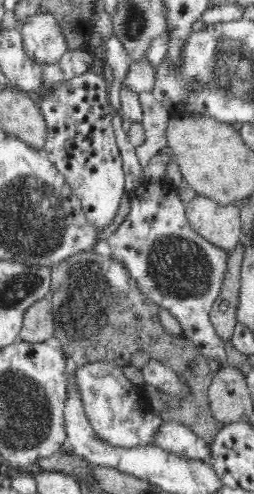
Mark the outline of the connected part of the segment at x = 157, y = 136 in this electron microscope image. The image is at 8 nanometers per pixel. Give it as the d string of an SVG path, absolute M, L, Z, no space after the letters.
M143 91L138 97L143 111L141 123L145 140L143 145L135 147L135 150L141 168L145 169L156 152L168 142L166 131L170 117L169 109L154 97L152 91Z

